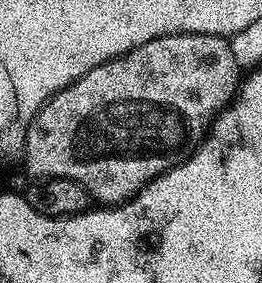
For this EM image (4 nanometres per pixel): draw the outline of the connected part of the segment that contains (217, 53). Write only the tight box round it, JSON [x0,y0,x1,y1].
[23,32,243,206]

